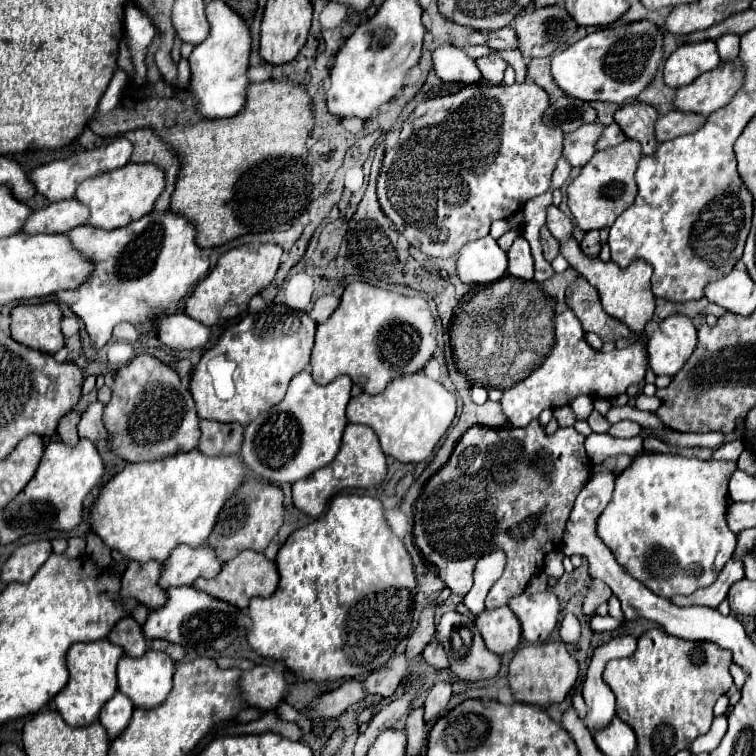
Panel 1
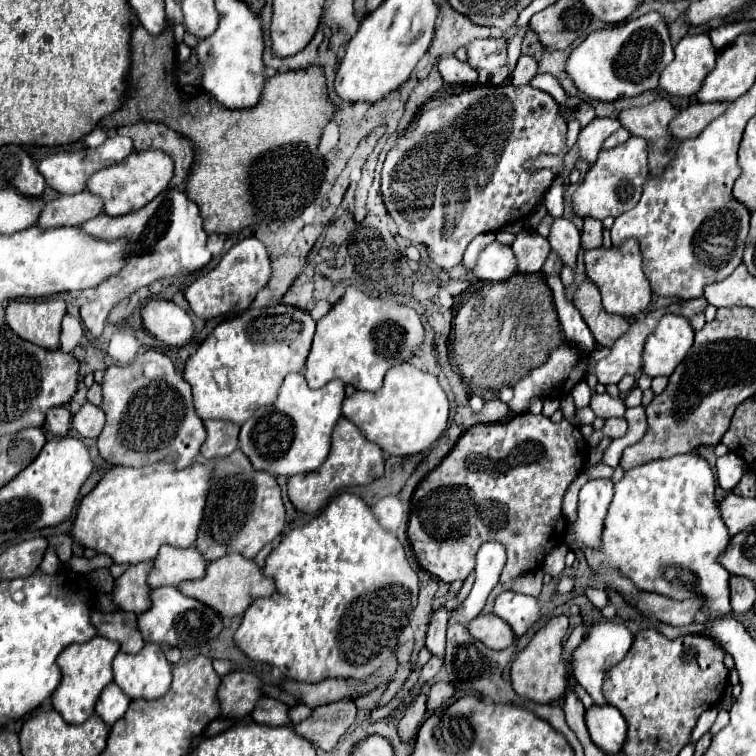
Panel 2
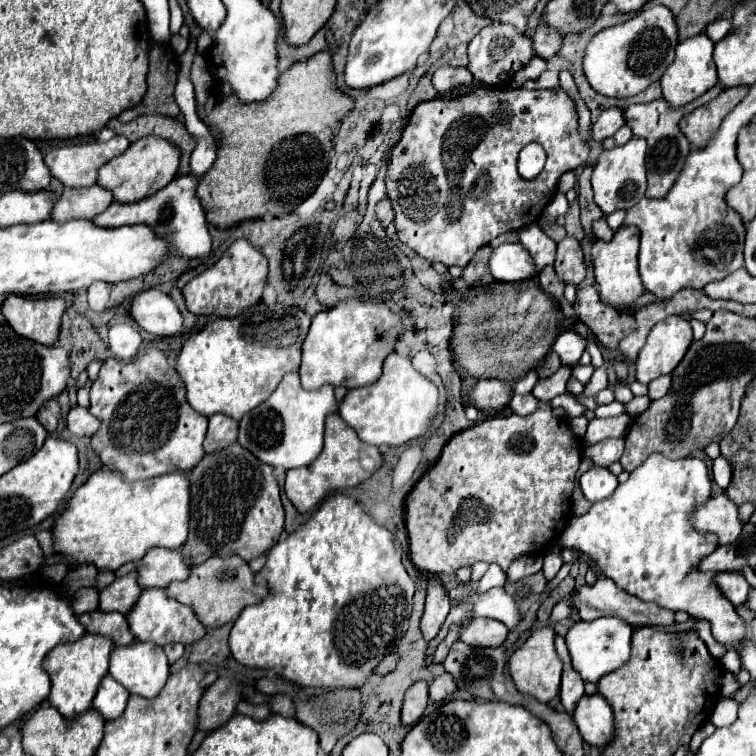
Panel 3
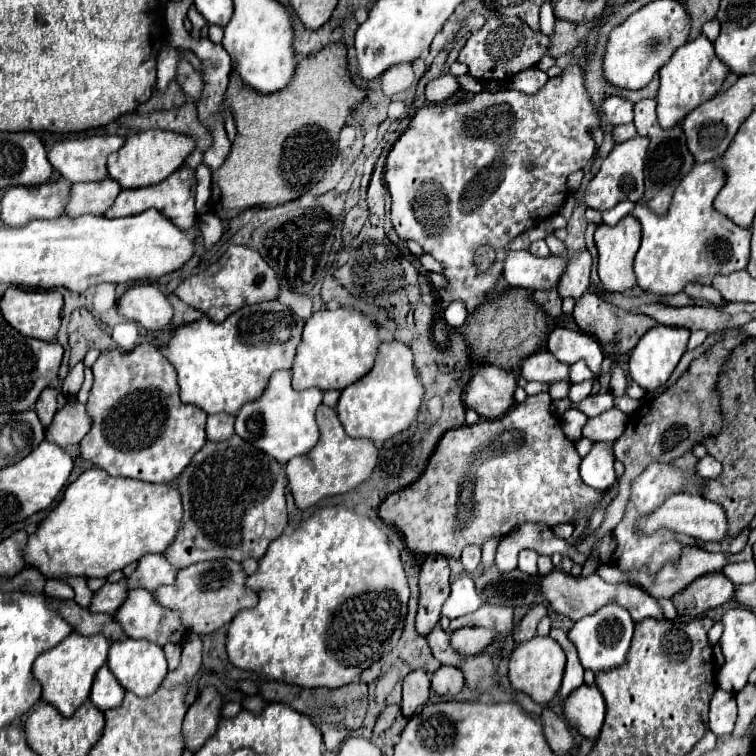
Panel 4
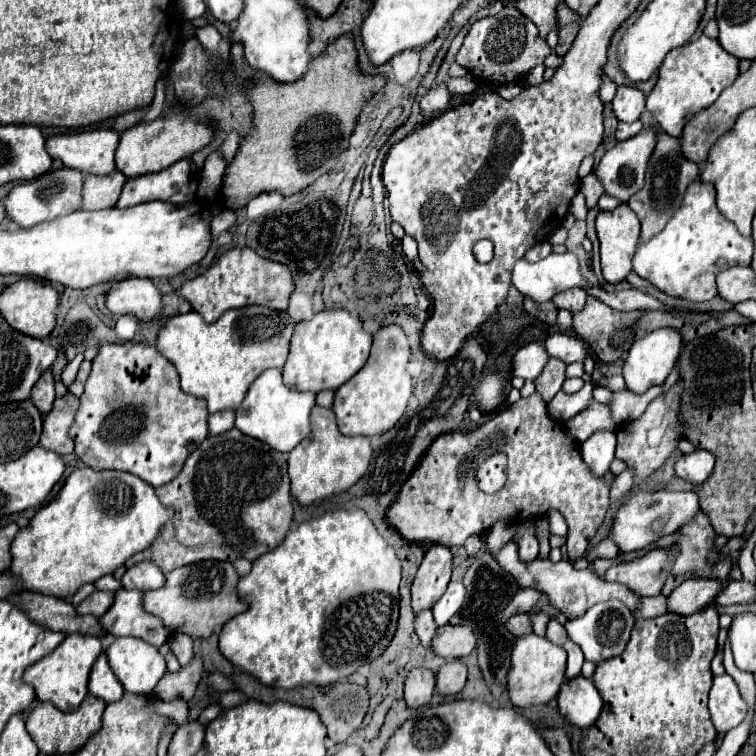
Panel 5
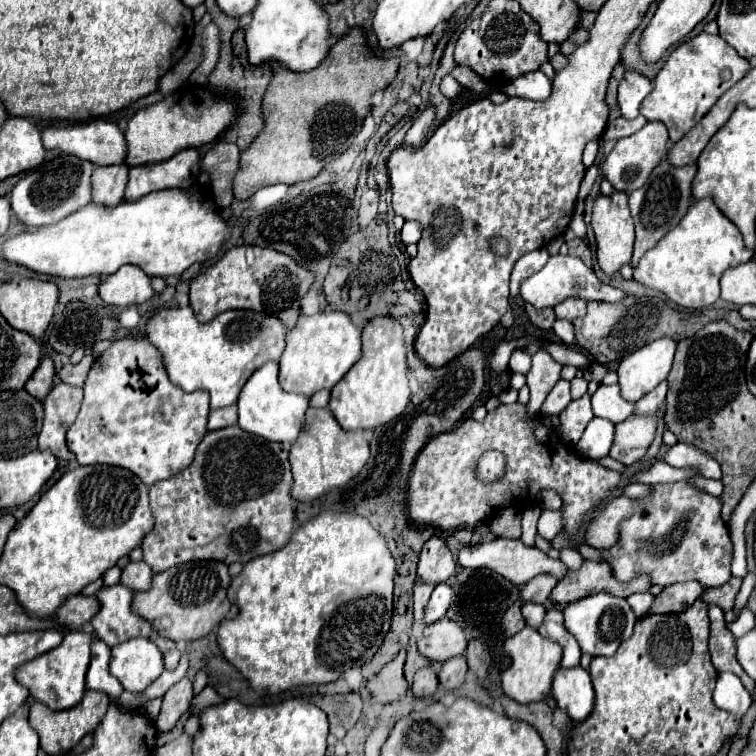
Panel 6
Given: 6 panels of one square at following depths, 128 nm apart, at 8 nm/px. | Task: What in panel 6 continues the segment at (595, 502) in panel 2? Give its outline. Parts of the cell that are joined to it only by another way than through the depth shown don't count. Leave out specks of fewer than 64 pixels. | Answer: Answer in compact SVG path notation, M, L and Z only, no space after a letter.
M594 418L584 430L584 436L576 444L576 452L590 460L602 460L608 456L614 440L614 424L604 418Z

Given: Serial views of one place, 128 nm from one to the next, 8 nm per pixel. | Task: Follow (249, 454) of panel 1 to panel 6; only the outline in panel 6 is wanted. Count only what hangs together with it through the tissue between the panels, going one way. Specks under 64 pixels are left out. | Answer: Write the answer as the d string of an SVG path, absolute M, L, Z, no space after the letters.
M268 362L262 368L258 368L250 380L244 384L240 398L238 398L238 426L244 432L250 432L254 436L266 438L270 442L280 442L284 446L290 446L296 442L302 426L304 426L304 414L308 410L310 400L302 394L288 394L278 384L278 364Z

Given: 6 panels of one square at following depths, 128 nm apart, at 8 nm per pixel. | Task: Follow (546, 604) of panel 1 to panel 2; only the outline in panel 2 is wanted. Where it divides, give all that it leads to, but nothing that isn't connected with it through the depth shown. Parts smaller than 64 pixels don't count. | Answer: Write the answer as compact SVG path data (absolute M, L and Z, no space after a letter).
M502 592L494 600L494 614L498 614L502 620L506 620L516 636L524 636L528 630L532 630L542 620L540 600L526 594L516 592Z

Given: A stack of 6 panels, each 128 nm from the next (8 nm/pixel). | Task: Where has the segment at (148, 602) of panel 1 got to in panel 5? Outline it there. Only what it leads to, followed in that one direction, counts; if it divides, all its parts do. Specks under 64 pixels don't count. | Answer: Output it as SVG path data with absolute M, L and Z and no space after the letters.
M96 590L78 606L78 612L80 614L94 614L96 618L100 618L100 616L104 616L104 612L110 610L112 602L114 602L114 594L112 592Z

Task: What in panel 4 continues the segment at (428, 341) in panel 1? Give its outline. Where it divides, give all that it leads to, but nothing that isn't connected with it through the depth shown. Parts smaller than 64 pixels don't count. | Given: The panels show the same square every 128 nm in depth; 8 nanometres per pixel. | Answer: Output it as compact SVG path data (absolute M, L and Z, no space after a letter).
M354 308L320 310L306 320L302 342L298 344L292 366L292 386L296 390L344 390L372 370L380 344L378 324L370 314Z

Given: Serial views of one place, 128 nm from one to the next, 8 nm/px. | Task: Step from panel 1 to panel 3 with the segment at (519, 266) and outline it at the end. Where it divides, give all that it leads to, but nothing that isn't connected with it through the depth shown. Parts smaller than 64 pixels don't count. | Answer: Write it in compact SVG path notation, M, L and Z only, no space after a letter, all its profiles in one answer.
M528 224L524 228L518 230L518 238L520 238L520 244L530 252L532 260L534 260L534 266L536 270L540 272L544 266L552 264L554 262L554 256L556 256L556 242L552 238L548 238L540 228L538 224Z

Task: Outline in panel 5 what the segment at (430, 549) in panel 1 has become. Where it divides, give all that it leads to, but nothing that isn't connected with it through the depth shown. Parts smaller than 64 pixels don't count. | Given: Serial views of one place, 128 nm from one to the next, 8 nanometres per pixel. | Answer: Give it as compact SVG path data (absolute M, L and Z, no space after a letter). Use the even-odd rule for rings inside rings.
M534 392L528 398L520 398L518 402L506 406L502 412L496 412L488 420L484 420L478 428L470 432L446 432L438 436L412 476L406 480L402 490L398 492L398 498L392 502L392 506L386 512L386 522L396 528L408 542L412 544L442 544L446 548L462 546L466 538L470 536L482 536L486 534L494 522L498 520L534 520L540 516L546 516L552 510L558 510L566 522L568 522L568 556L570 560L576 560L586 554L590 540L594 538L596 530L602 526L606 510L608 510L608 492L610 484L614 480L614 474L608 474L604 480L596 480L592 472L588 472L588 466L584 464L578 444L568 436L562 424L552 420L546 410L546 402L538 392ZM504 452L508 458L506 466L506 484L496 494L486 494L476 484L476 470L478 466L488 460L490 456Z

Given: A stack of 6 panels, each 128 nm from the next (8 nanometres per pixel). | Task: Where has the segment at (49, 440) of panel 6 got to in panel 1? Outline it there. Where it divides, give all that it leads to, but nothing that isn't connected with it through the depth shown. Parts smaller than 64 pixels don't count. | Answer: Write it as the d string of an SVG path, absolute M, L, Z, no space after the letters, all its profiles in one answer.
M92 402L88 406L88 410L82 414L80 418L80 424L78 424L78 434L82 438L88 438L92 442L96 440L108 440L108 430L106 430L106 424L104 424L104 404L102 402Z

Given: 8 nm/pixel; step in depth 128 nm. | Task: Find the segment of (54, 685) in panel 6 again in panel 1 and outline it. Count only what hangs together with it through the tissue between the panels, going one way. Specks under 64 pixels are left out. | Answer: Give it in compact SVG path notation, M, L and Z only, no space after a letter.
M100 640L100 642L80 642L74 644L68 654L68 670L70 670L70 680L66 688L54 698L58 712L70 726L88 726L98 720L100 710L104 704L118 692L116 684L116 664L124 656L124 650L110 640Z

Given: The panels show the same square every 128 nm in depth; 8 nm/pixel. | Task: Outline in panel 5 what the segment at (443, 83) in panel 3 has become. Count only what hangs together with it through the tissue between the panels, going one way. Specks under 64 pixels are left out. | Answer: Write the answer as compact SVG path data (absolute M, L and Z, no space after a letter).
M436 84L432 86L420 100L420 108L422 108L422 114L424 114L424 120L430 120L432 116L440 114L442 110L446 110L450 102L450 92L448 92L448 86L446 84Z

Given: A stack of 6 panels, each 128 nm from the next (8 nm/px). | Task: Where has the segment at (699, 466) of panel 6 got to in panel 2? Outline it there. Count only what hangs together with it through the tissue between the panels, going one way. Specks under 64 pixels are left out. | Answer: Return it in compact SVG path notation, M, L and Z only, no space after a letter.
M730 452L726 456L720 456L716 460L716 476L718 476L720 488L724 488L726 492L734 490L740 478L744 476L744 470L746 470L746 462L738 454Z

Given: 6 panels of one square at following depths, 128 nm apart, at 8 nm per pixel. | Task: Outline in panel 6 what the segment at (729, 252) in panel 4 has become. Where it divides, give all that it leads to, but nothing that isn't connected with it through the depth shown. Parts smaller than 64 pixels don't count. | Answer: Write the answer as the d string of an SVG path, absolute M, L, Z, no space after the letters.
M692 200L686 216L650 248L634 268L634 280L664 292L672 302L688 308L704 308L720 298L718 280L724 270L744 264L754 256L744 246L740 230L718 210L714 200Z

